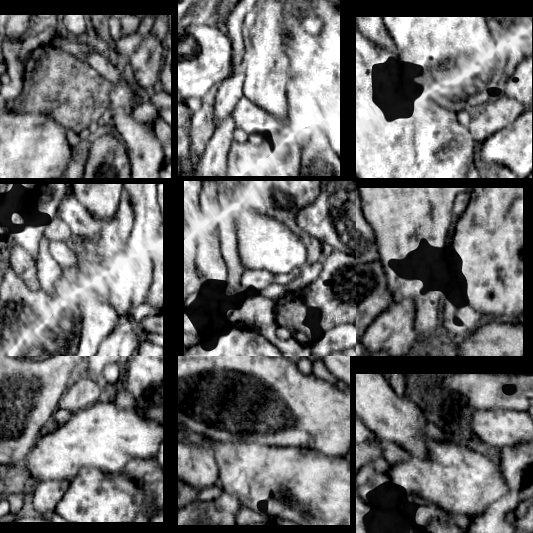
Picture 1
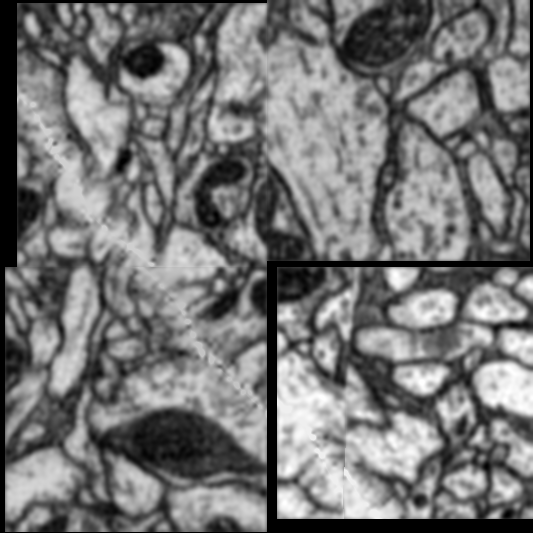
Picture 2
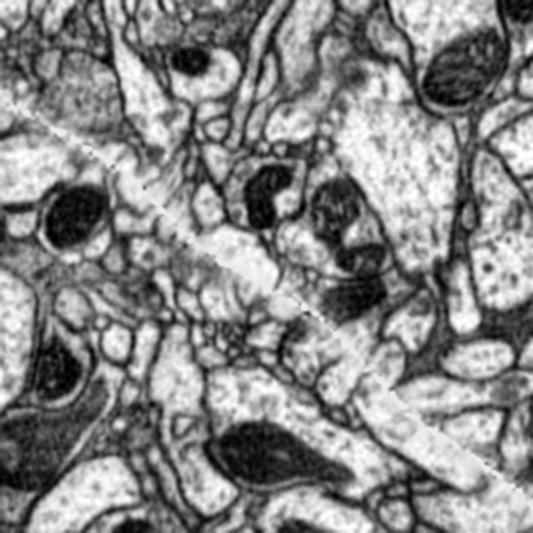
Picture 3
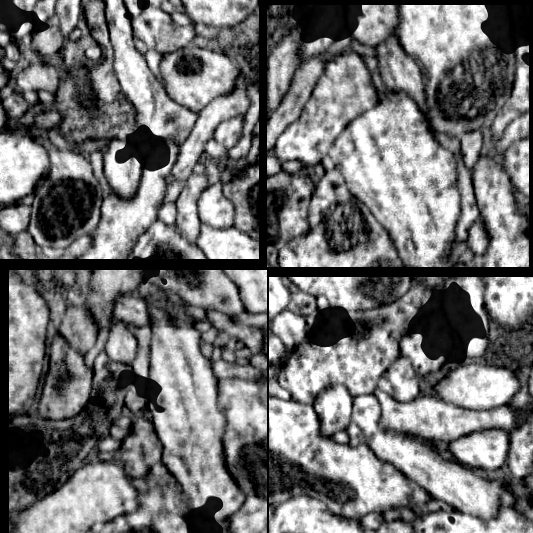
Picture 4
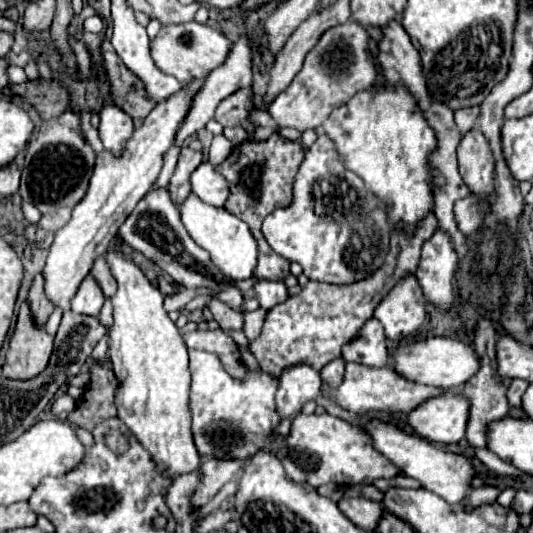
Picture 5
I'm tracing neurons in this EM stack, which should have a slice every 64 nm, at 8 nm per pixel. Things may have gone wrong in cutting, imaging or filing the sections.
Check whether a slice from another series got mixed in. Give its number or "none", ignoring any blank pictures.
none

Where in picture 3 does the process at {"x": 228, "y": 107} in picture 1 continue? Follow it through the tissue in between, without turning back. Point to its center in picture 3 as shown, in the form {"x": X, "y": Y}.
{"x": 270, "y": 77}

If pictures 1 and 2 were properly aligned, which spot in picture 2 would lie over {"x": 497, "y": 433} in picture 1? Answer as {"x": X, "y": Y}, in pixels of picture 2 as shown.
{"x": 427, "y": 388}

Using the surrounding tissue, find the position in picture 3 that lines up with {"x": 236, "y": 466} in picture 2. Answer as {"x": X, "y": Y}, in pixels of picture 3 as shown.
{"x": 308, "y": 471}

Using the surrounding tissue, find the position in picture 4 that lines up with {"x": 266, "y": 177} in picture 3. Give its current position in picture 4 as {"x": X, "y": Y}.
{"x": 273, "y": 198}

